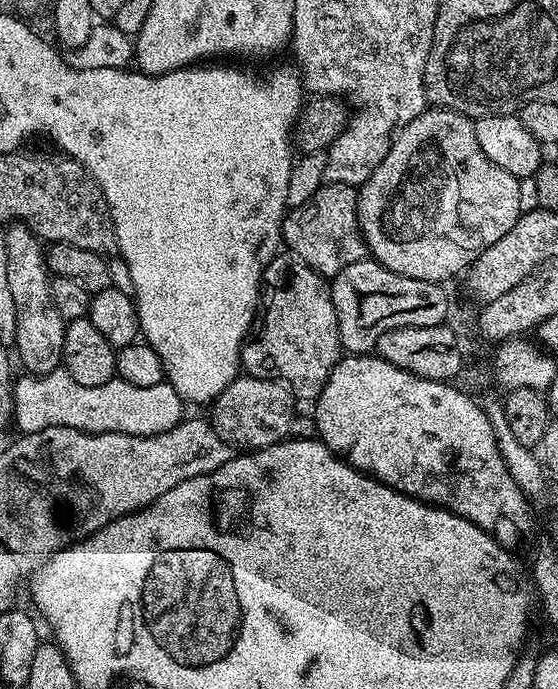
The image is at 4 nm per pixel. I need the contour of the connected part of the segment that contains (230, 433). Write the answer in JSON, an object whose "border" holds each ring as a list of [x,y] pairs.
{"border":[[[237,375],[212,404],[210,423],[215,432],[236,450],[255,450],[289,439],[290,418],[298,411],[298,401],[287,386],[266,378]]]}

